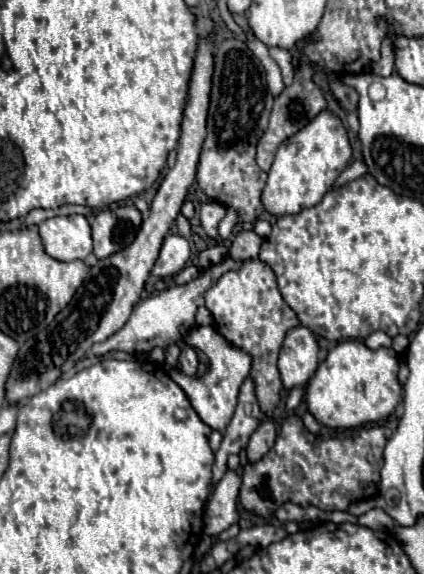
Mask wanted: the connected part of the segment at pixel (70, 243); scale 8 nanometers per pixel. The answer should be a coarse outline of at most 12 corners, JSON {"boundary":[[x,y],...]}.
{"boundary":[[84,215],[38,225],[46,253],[84,261],[92,253]]}

